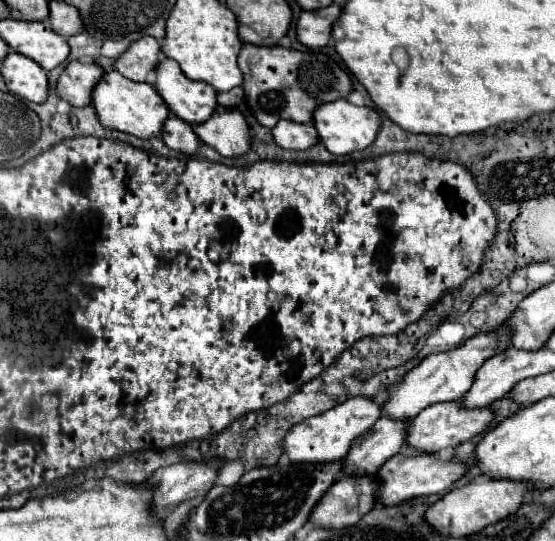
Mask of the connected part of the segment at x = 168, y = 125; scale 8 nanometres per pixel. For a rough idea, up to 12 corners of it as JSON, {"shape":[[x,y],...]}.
{"shape":[[181,118],[163,122],[163,142],[171,150],[195,154],[201,142]]}

